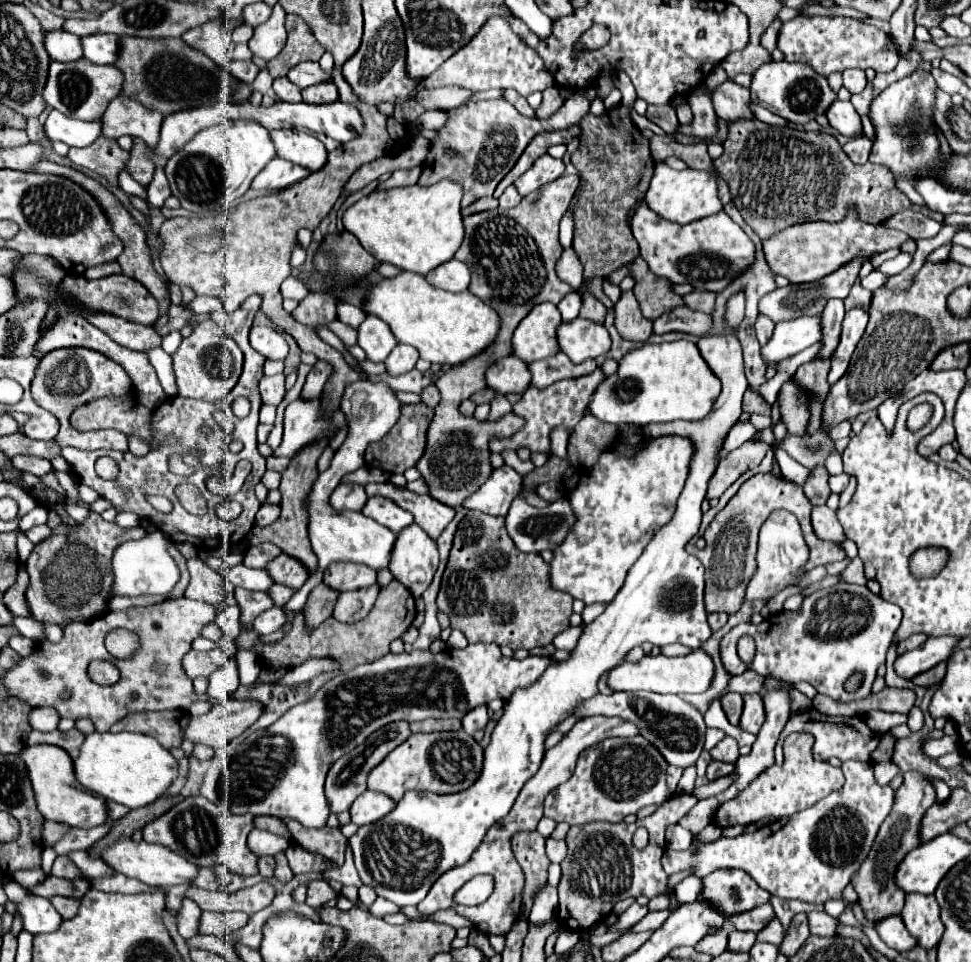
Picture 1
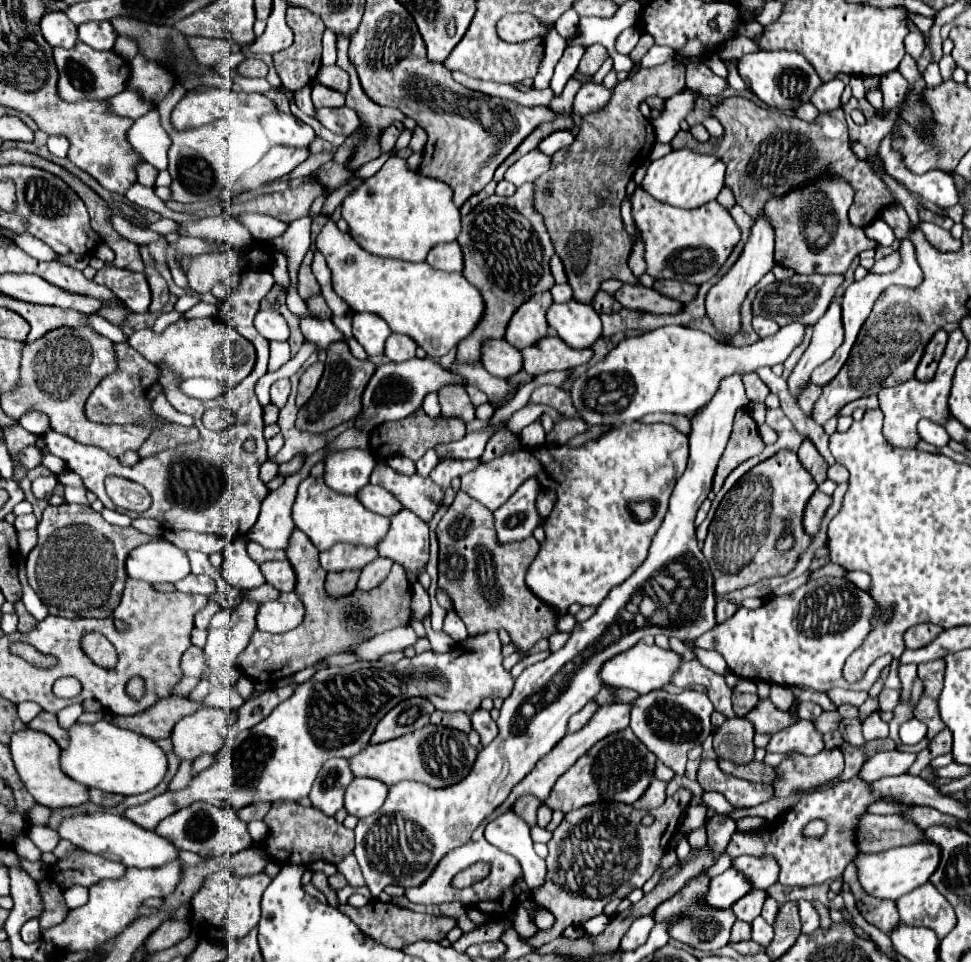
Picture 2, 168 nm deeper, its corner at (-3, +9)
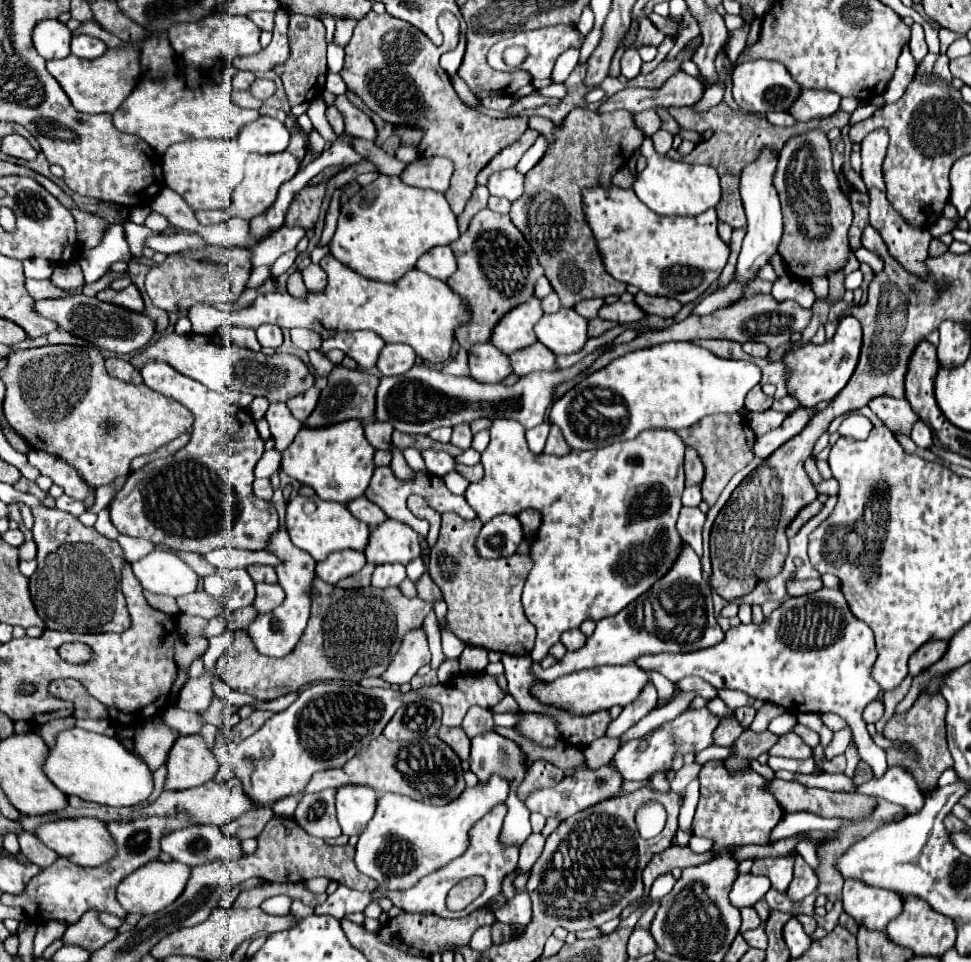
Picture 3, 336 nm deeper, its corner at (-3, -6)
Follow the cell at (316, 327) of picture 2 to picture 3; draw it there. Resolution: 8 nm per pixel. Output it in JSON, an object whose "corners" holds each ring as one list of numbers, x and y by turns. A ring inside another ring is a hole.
{"corners":[[291,329,291,341,303,351,311,351,311,349,319,349,323,339,319,333,313,333,309,329]]}

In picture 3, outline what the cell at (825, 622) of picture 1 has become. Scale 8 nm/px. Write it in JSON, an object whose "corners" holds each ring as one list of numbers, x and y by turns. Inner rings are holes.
{"corners":[[823,587,811,595,787,599,781,607,777,607,759,625,741,623,739,627,729,629,725,633,725,639,709,649,701,649,701,651,693,651,693,653,645,655,635,663,645,667,645,671,651,671,651,669,659,671,673,683,679,681,681,677,697,675,697,677,703,677,705,681,709,681,717,689,721,689,721,687,739,689,753,699,781,705,783,709,787,709,791,713,793,711,797,711,797,713,837,713,853,729,853,739,857,743,861,759,871,765,875,777,881,777,887,767,885,751,873,743,873,739,867,731,867,723,863,719,863,709,871,701,875,701,877,695,881,693,881,685,877,681,873,681,869,675,869,667,875,663,875,659,877,659,877,651,875,651,873,631,869,629,869,625,851,613,847,599,843,597,843,593,839,589]]}

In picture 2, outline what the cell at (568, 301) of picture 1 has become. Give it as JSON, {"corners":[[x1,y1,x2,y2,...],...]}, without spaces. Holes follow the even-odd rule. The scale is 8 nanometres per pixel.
{"corners":[[555,284,549,292,551,292,555,302,569,302,571,296,573,296,573,290,571,290,569,284]]}

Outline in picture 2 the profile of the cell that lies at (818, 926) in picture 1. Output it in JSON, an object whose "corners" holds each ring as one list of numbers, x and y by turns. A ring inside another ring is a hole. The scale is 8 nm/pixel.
{"corners":[[799,900,799,916,801,916,801,932,803,934,811,934,819,928,819,916,815,912,815,908,811,906,811,902,807,900]]}

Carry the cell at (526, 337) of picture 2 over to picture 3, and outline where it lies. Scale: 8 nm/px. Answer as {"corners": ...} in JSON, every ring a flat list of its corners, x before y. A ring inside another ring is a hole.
{"corners":[[535,297,529,299,529,303,515,307,513,311,509,311,509,315,505,315,505,319,501,319,501,323,497,323,497,327,493,329,491,343,503,355,511,355,513,351,521,351,537,343,533,327,541,319,541,315,543,315,541,301]]}

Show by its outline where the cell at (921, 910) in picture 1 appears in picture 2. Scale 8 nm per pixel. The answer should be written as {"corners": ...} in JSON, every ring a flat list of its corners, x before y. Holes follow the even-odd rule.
{"corners":[[929,882,901,896,897,900,897,910,903,924,931,928,939,940,945,938,947,932,955,926,953,906,949,906,945,896,941,896]]}

